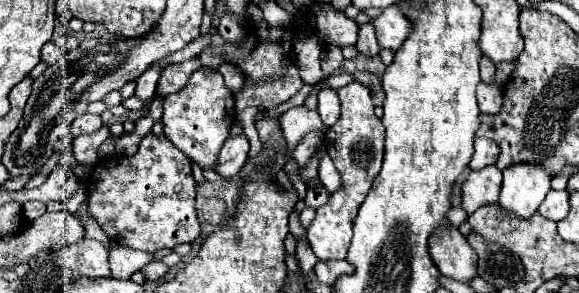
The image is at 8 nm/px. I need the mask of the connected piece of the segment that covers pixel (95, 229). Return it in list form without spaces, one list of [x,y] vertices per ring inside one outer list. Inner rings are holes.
[[[84,216],[86,218],[86,224],[84,224],[84,228],[86,228],[86,236],[88,238],[96,238],[96,240],[100,240],[102,244],[106,244],[106,246],[110,246],[110,240],[108,240],[108,236],[102,232],[102,228],[98,226],[98,222],[96,222],[96,218],[94,216]]]

